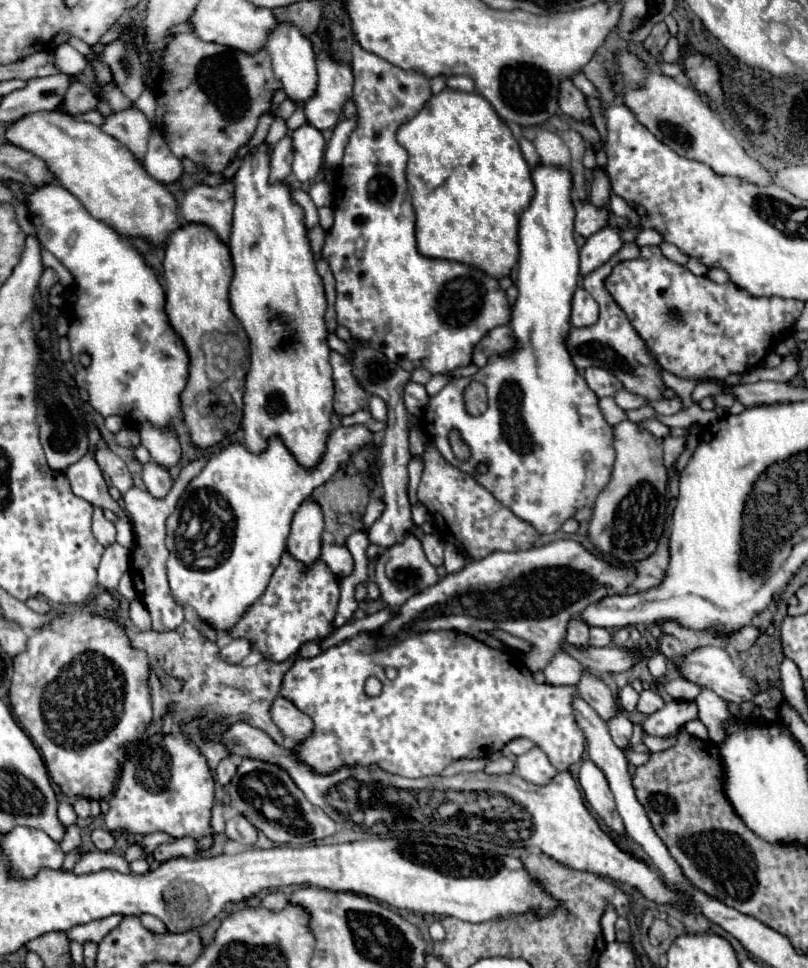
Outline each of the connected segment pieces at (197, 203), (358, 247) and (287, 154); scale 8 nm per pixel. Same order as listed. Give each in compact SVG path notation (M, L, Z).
M228 180L220 186L194 184L180 202L180 216L186 222L204 222L228 242L234 208L234 184Z
M354 42L352 46L352 72L354 72L354 100L358 106L358 126L356 130L350 134L350 142L344 150L344 160L340 164L340 172L336 176L336 186L334 186L334 226L330 228L330 232L326 232L326 240L324 240L324 248L322 254L330 264L330 270L336 278L336 314L338 314L338 324L346 326L354 338L360 338L362 342L368 342L372 348L384 352L392 362L400 364L406 370L414 370L418 366L428 368L432 374L450 374L456 368L468 366L472 362L472 350L474 346L496 326L504 326L512 320L512 306L508 304L508 296L506 292L500 288L498 280L494 276L488 276L486 272L482 272L480 268L462 264L462 262L454 262L454 260L440 260L440 258L428 258L422 256L416 248L416 238L414 238L414 210L412 210L412 202L410 202L410 194L406 188L406 162L408 162L408 154L406 150L396 142L396 130L400 124L404 124L406 120L410 120L430 98L430 80L416 70L402 70L394 64L390 64L388 60L370 54L366 50L360 48L360 44Z
M284 136L272 150L272 172L270 180L286 180L292 172L292 138Z

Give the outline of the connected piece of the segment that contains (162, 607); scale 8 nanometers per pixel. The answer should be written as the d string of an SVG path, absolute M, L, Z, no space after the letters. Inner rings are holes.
M200 456L194 462L188 462L180 476L176 478L170 494L162 500L156 500L148 494L148 490L140 490L140 488L130 488L128 490L128 500L126 500L126 510L132 514L134 518L134 534L136 534L136 546L132 550L132 562L130 562L130 576L134 582L134 588L138 592L138 598L142 600L142 604L146 606L146 610L152 616L152 628L158 632L164 630L174 630L184 622L184 608L180 608L180 604L176 604L176 600L172 600L172 590L168 588L168 572L166 572L166 560L168 560L168 548L164 544L164 536L166 536L166 528L164 522L166 518L172 514L174 506L176 506L176 494L180 498L180 494L184 492L184 488L188 486L188 482L204 468L208 456Z

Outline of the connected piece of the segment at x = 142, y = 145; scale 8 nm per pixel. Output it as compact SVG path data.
M128 108L124 112L110 114L102 124L102 130L116 138L120 144L124 144L140 164L144 162L144 152L152 132L152 124L138 108Z

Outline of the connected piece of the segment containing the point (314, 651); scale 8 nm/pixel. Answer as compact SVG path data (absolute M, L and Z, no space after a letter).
M308 642L308 644L304 644L304 646L300 648L298 658L300 658L300 660L310 660L310 658L318 656L320 652L322 652L322 650L320 650L320 642Z

